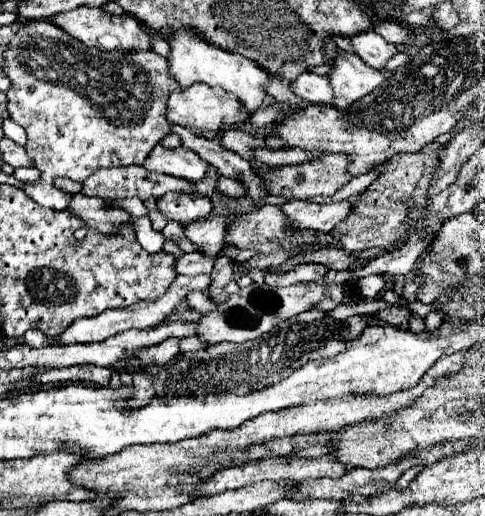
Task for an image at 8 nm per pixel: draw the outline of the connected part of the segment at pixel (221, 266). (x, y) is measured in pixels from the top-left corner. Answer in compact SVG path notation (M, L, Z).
M217 255L215 265L213 265L213 273L211 273L213 285L209 287L209 293L215 295L215 303L225 301L227 295L223 293L223 287L227 285L231 275L233 275L233 259L227 255Z

